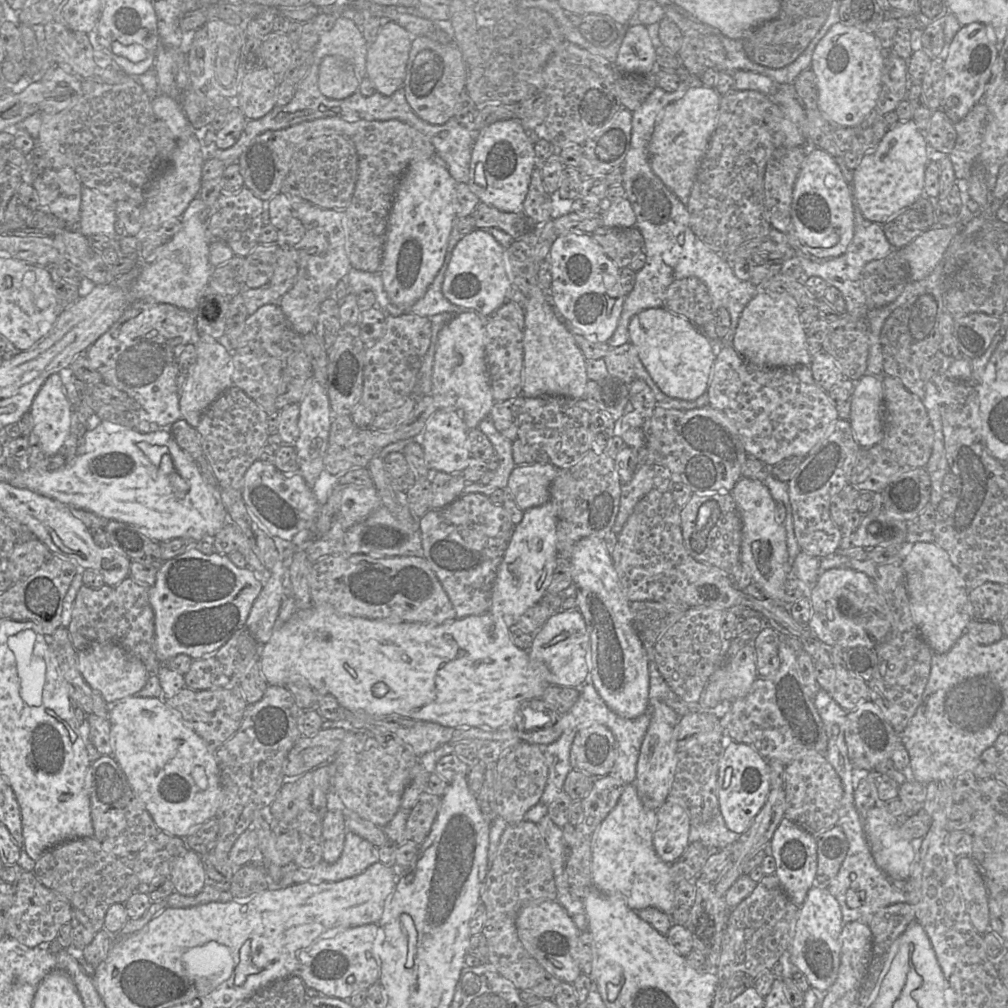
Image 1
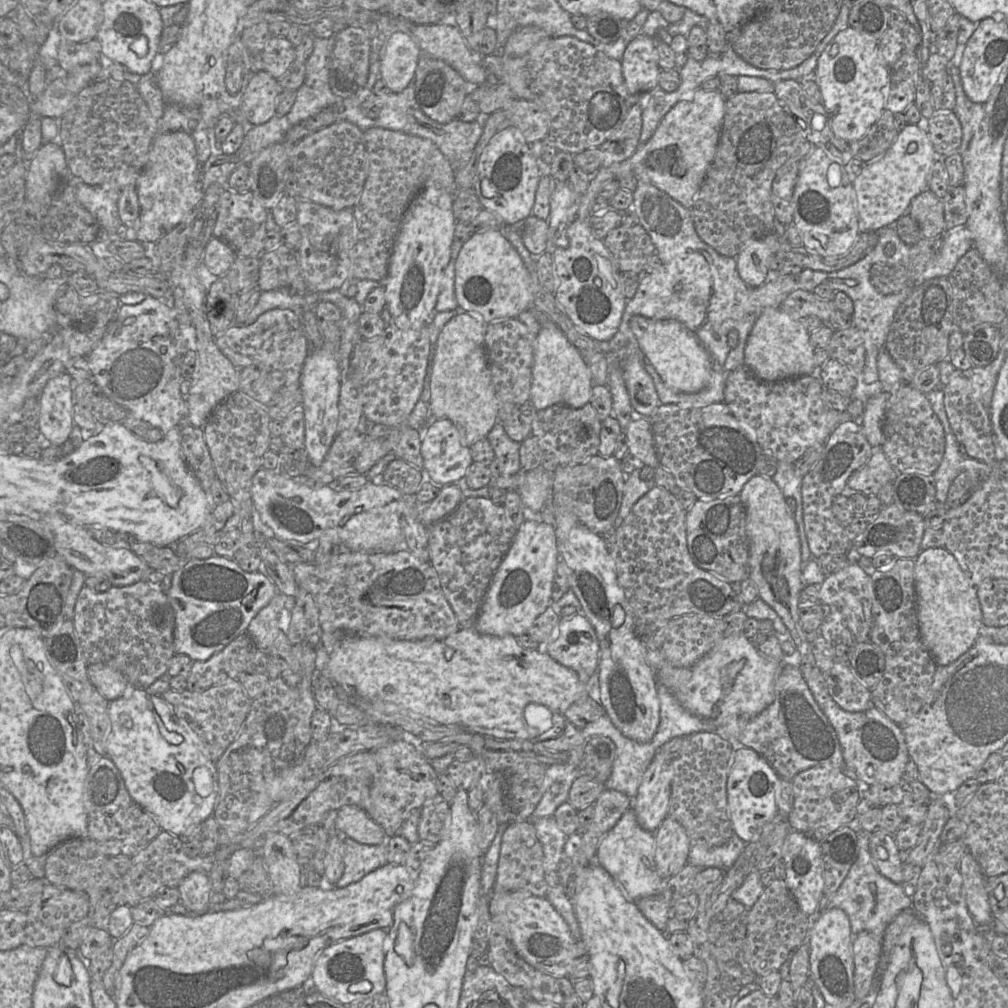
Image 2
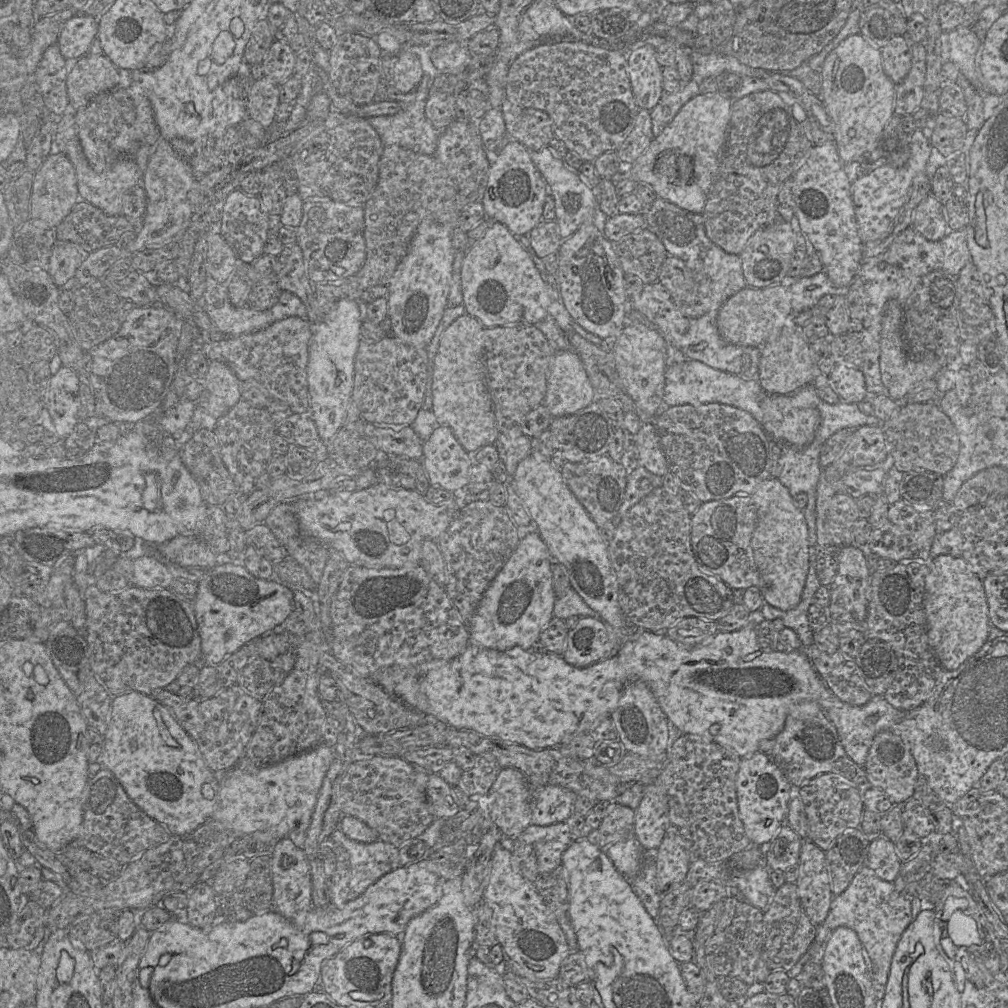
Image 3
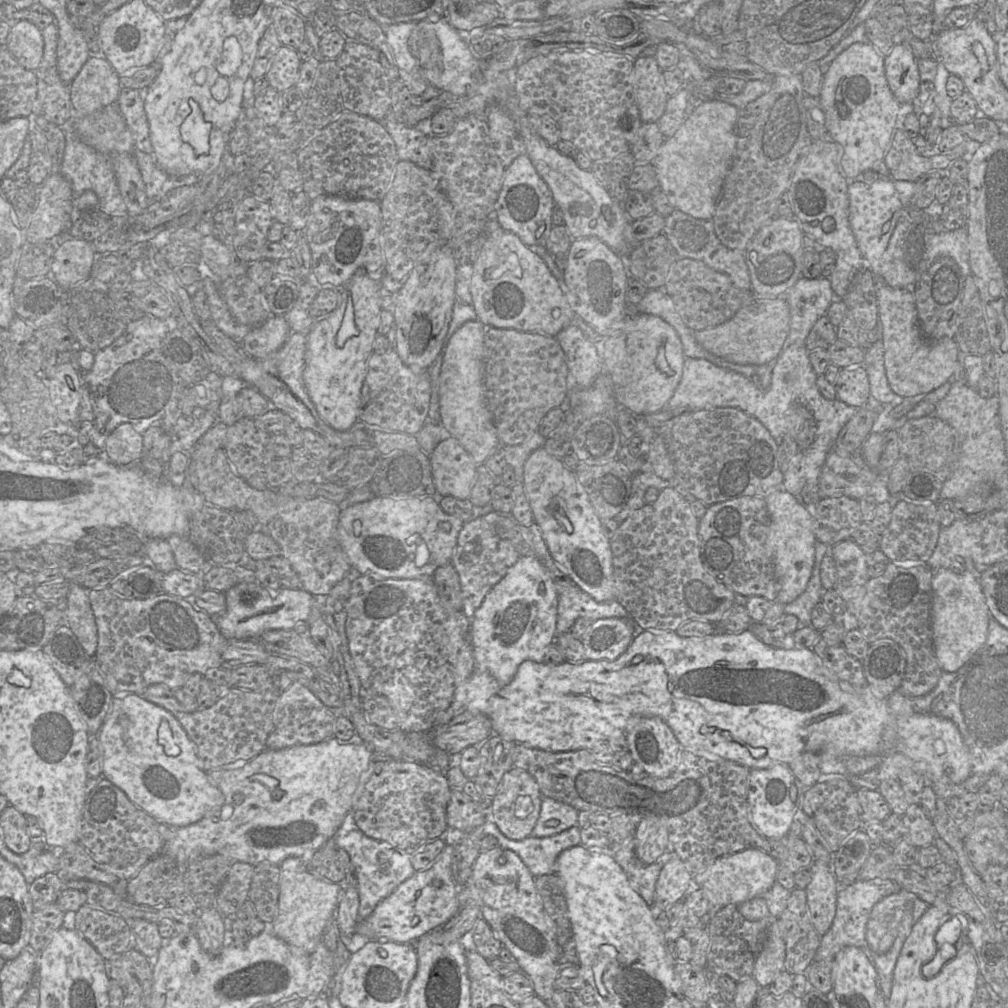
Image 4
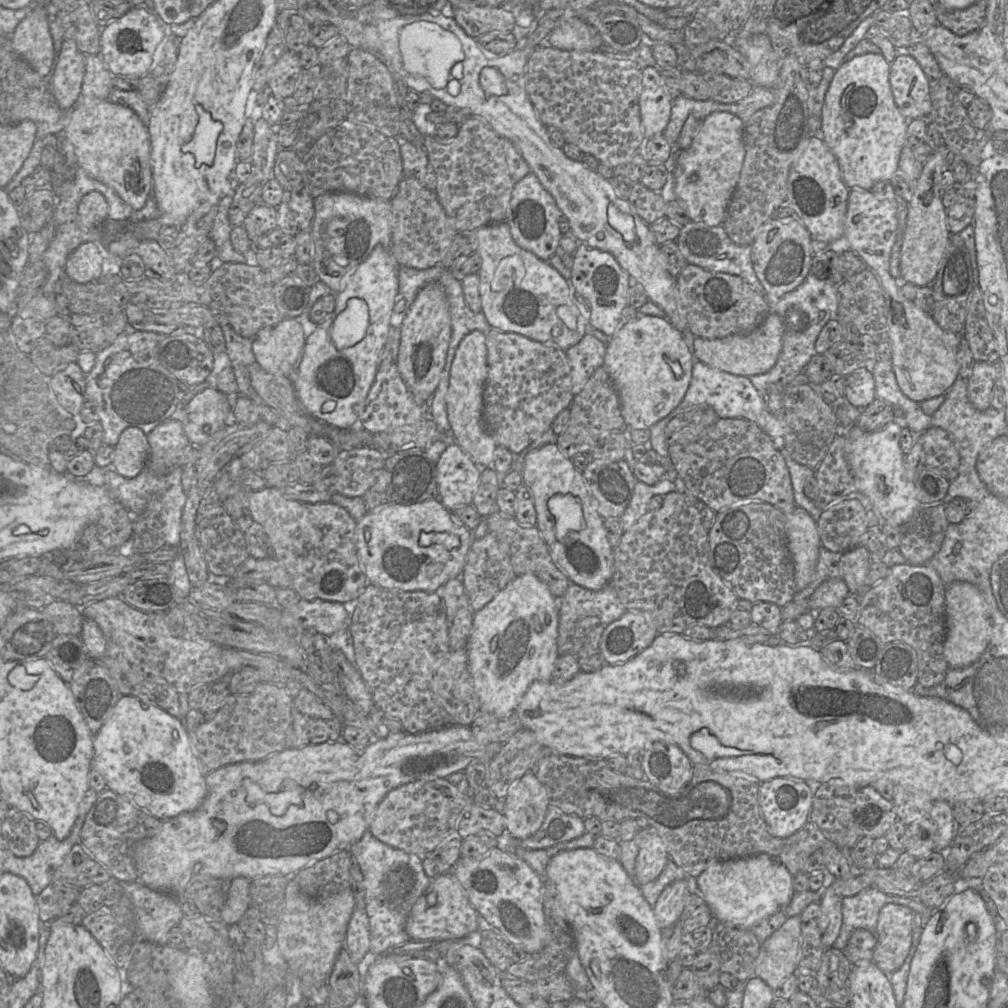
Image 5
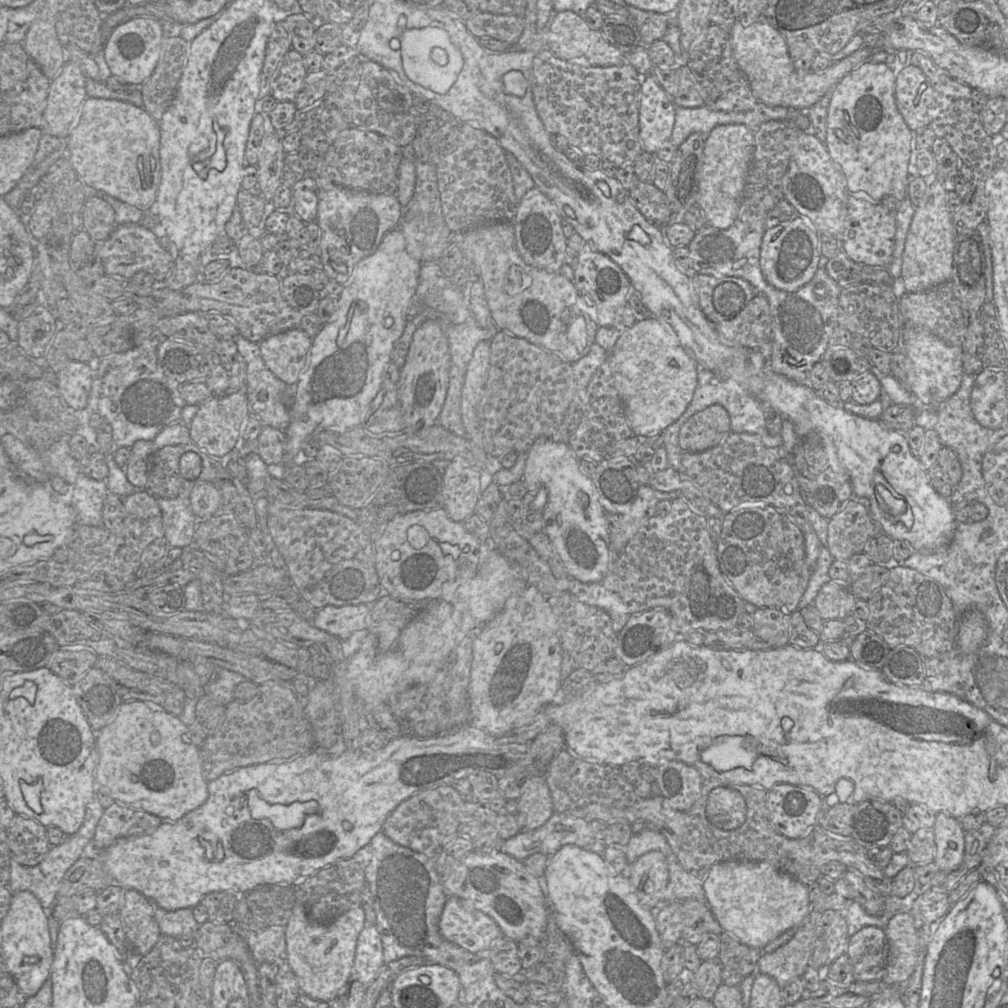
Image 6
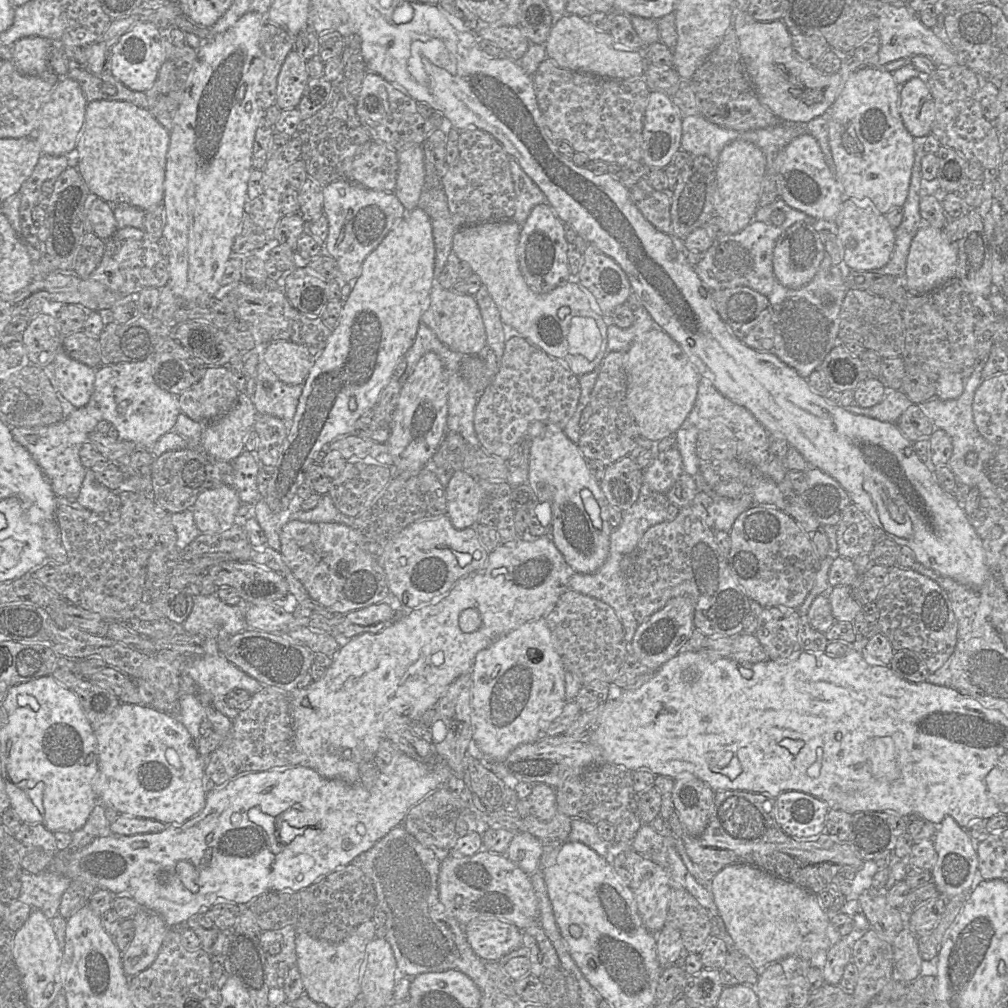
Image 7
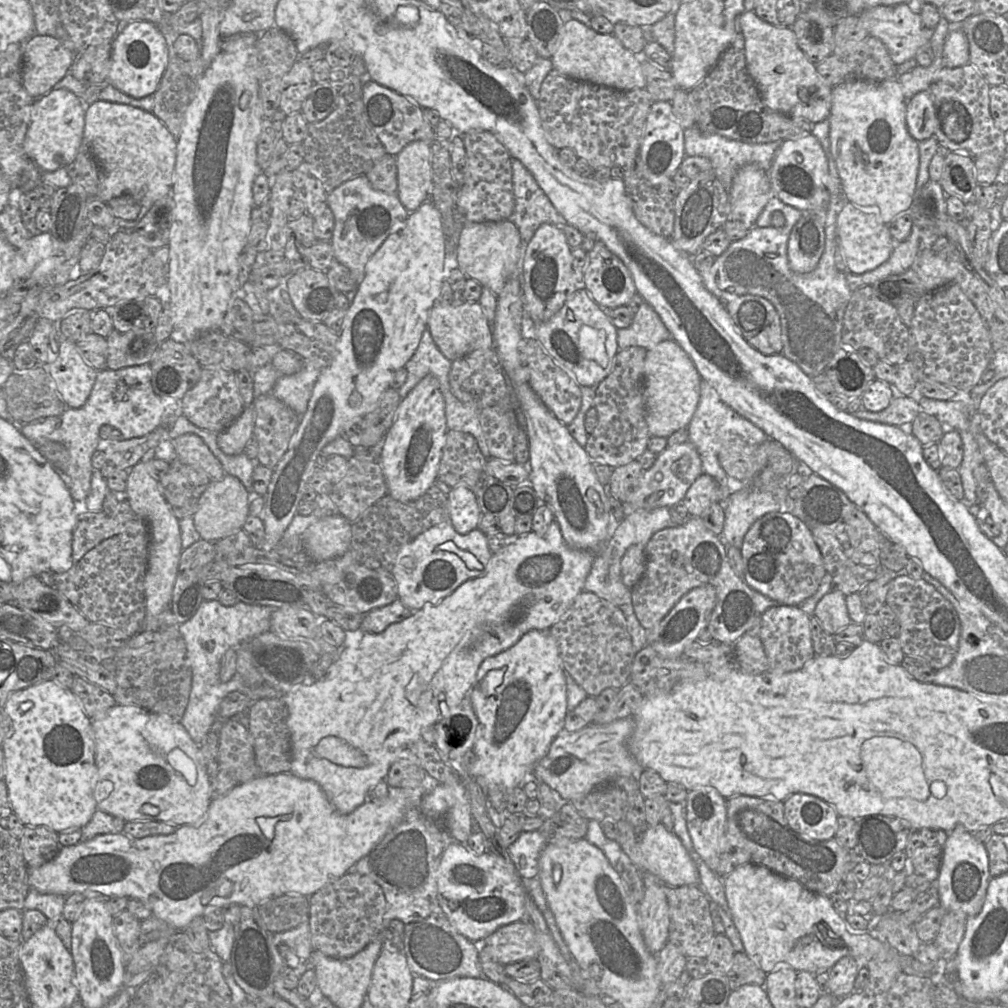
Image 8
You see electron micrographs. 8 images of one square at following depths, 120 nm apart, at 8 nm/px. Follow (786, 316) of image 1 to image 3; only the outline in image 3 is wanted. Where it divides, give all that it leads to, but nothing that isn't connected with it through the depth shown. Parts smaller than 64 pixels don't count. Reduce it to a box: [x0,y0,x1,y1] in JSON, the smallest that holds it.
[759,323,822,394]

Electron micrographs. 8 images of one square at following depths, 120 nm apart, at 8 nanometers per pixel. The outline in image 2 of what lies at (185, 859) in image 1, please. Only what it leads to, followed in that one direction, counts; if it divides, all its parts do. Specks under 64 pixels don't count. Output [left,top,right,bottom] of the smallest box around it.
[177,871,211,913]

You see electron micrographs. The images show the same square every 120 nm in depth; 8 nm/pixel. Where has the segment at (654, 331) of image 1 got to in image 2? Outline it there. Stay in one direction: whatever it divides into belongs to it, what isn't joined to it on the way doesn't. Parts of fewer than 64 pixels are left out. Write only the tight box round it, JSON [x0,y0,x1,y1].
[630,315,713,393]

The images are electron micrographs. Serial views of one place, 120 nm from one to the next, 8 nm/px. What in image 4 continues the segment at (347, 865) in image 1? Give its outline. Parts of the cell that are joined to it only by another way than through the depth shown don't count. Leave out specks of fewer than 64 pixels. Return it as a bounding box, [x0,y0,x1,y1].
[334,830,416,920]

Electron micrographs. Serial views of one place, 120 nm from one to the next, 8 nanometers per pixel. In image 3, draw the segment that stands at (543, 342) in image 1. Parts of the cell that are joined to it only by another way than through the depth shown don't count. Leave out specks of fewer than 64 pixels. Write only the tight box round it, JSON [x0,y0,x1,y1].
[541,349,596,417]

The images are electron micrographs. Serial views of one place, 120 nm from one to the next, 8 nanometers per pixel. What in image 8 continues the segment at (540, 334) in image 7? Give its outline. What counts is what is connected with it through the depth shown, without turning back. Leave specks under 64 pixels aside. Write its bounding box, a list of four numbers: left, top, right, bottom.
[455,220,619,387]

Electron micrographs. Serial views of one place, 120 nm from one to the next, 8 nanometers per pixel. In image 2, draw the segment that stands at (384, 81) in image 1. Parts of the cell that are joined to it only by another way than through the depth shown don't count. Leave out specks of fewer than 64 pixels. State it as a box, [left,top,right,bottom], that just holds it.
[381,31,422,93]

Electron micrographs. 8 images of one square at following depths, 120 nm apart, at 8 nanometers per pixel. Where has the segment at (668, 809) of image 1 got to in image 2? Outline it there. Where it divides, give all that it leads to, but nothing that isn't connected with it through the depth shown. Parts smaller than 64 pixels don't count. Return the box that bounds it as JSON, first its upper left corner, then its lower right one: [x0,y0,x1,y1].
[655,816,690,881]

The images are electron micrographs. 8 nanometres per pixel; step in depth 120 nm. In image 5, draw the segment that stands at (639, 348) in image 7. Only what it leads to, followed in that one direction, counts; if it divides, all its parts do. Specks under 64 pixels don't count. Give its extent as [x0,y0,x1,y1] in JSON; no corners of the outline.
[604,315,694,428]

